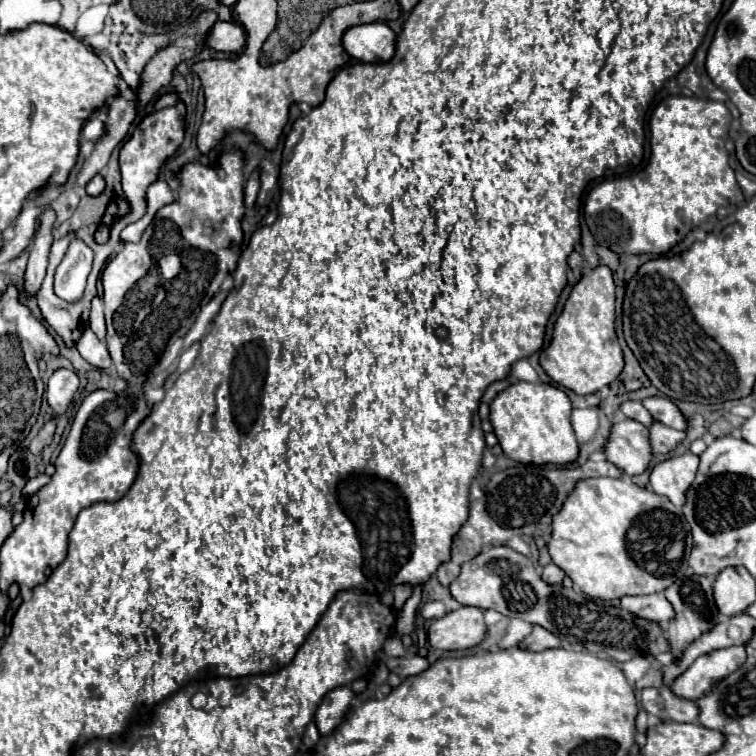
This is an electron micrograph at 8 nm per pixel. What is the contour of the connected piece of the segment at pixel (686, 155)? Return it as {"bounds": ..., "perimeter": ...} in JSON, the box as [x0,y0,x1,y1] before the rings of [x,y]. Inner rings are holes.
{"bounds":[583,97,743,255],"perimeter":[[[667,97],[651,115],[651,159],[643,170],[629,176],[605,178],[603,183],[591,189],[587,195],[583,215],[595,241],[621,255],[663,255],[689,231],[713,217],[719,207],[743,203],[743,191],[735,179],[735,171],[729,167],[729,153],[725,141],[729,135],[731,113],[725,103],[697,99],[697,97]]]}

